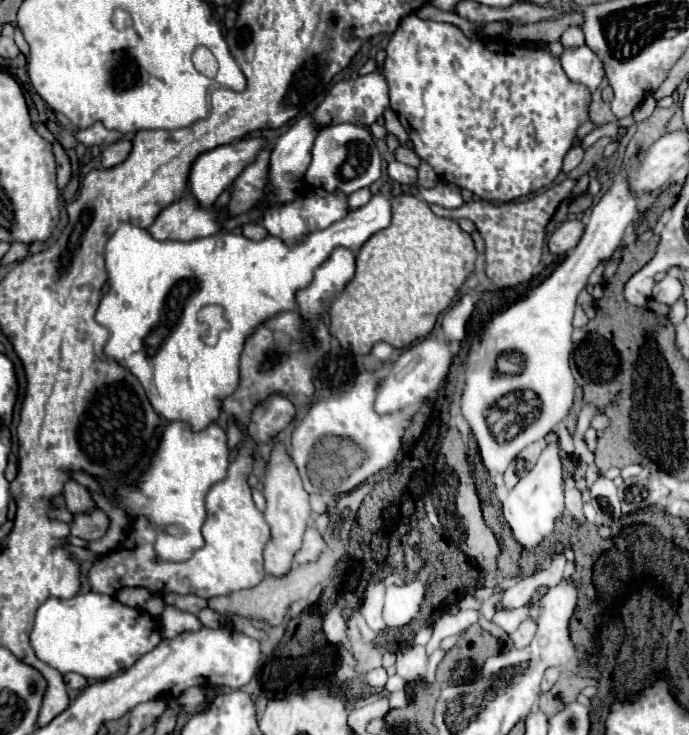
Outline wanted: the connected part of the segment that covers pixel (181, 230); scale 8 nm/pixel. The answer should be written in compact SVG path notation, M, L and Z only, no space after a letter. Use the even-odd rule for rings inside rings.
M184 196L178 202L164 208L148 232L156 240L196 240L212 236L220 230L218 214L210 208L200 208L194 198Z

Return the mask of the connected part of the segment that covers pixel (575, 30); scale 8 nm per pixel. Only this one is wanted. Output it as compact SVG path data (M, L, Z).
M570 26L570 28L568 28L564 34L562 34L560 42L562 42L566 48L584 44L584 32L582 32L582 28L580 28L580 26Z

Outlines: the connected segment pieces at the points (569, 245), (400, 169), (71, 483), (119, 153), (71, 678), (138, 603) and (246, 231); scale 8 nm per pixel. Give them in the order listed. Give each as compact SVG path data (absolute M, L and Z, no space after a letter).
M566 220L556 228L556 232L548 238L548 248L556 256L564 256L568 250L572 250L580 238L582 238L582 222L580 220Z
M400 162L388 164L388 178L398 184L416 184L416 168L410 168Z
M68 480L64 484L64 498L66 498L66 508L70 512L90 512L94 508L90 492L76 480Z
M128 136L118 140L118 142L114 142L114 144L110 144L110 146L106 146L102 150L102 166L112 168L112 166L120 164L130 154L130 148L132 148L132 142L130 142Z
M74 672L64 674L64 682L66 682L66 686L72 688L72 690L84 690L84 688L88 686L88 680L86 680L84 676L80 676L80 674L74 674Z
M122 588L122 590L116 594L116 598L118 598L122 604L130 606L130 608L144 608L144 604L146 604L146 600L148 600L150 596L152 596L152 594L150 594L148 590L144 590L144 588Z
M244 224L242 234L246 238L250 238L250 240L262 240L262 238L268 236L268 232L266 232L266 228L262 224Z

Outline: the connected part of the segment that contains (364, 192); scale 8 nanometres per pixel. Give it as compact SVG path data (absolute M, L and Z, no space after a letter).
M362 188L362 190L358 190L358 192L354 192L354 194L348 196L348 208L350 208L350 210L356 210L356 208L368 204L370 198L372 198L370 190L368 190L368 188Z

